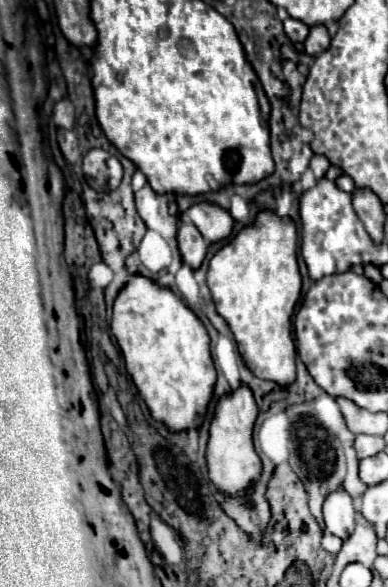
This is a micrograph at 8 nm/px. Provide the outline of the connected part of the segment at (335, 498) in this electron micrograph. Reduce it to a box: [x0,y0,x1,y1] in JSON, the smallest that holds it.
[323,488,355,540]

